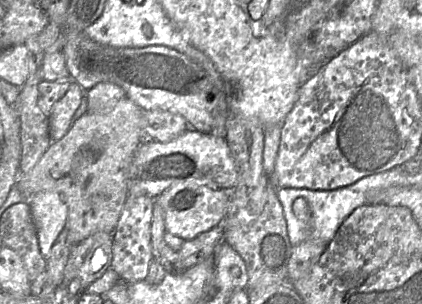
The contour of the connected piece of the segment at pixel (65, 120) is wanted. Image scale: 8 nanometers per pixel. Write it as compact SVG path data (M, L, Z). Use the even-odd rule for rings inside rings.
M71 82L67 92L53 106L48 115L49 134L52 141L60 140L74 122L74 114L84 97L85 91Z

